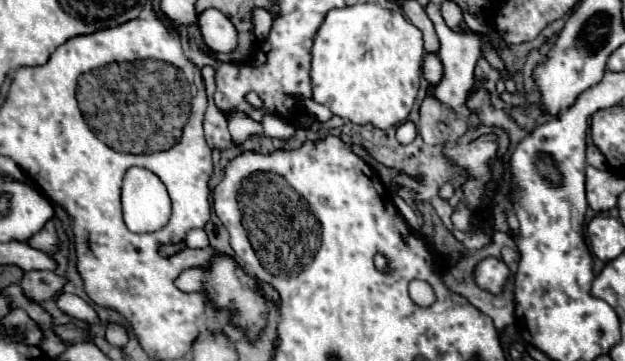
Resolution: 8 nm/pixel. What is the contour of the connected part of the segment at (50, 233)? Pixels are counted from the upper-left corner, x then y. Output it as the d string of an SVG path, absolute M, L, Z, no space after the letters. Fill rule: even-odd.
M54 219L46 221L46 225L42 227L42 231L38 231L36 235L28 237L24 241L26 245L34 247L34 249L40 249L44 253L56 253L60 249L60 239L56 235L56 225L54 225Z

